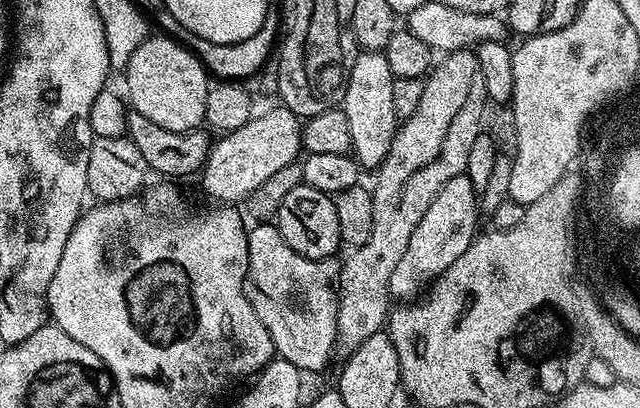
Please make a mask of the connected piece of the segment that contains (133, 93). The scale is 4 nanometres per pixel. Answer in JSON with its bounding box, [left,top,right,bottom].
[123,34,211,132]

